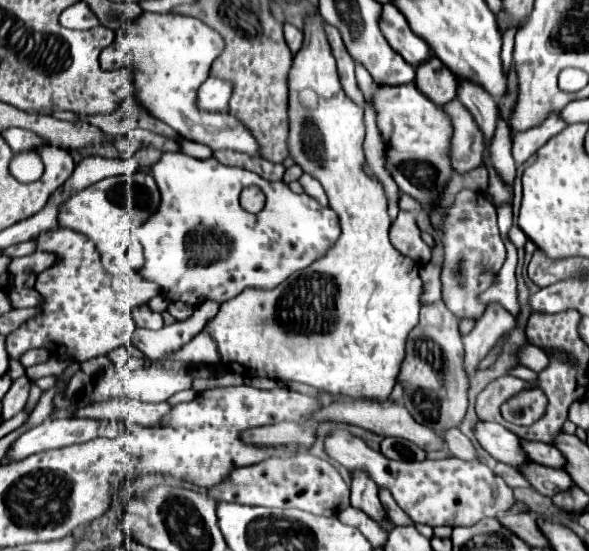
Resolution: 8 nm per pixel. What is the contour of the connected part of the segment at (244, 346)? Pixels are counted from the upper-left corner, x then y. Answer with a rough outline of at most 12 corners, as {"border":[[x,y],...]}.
{"border":[[320,17],[290,157],[342,235],[204,333],[238,375],[388,399],[422,309]]}

